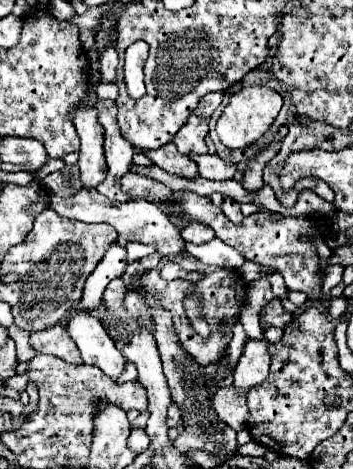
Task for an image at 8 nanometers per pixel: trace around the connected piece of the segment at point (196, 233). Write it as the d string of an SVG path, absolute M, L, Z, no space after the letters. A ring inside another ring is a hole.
M188 223L184 229L182 229L182 239L184 241L190 241L190 243L208 243L214 239L214 229L208 227L208 225L202 225L202 223Z

